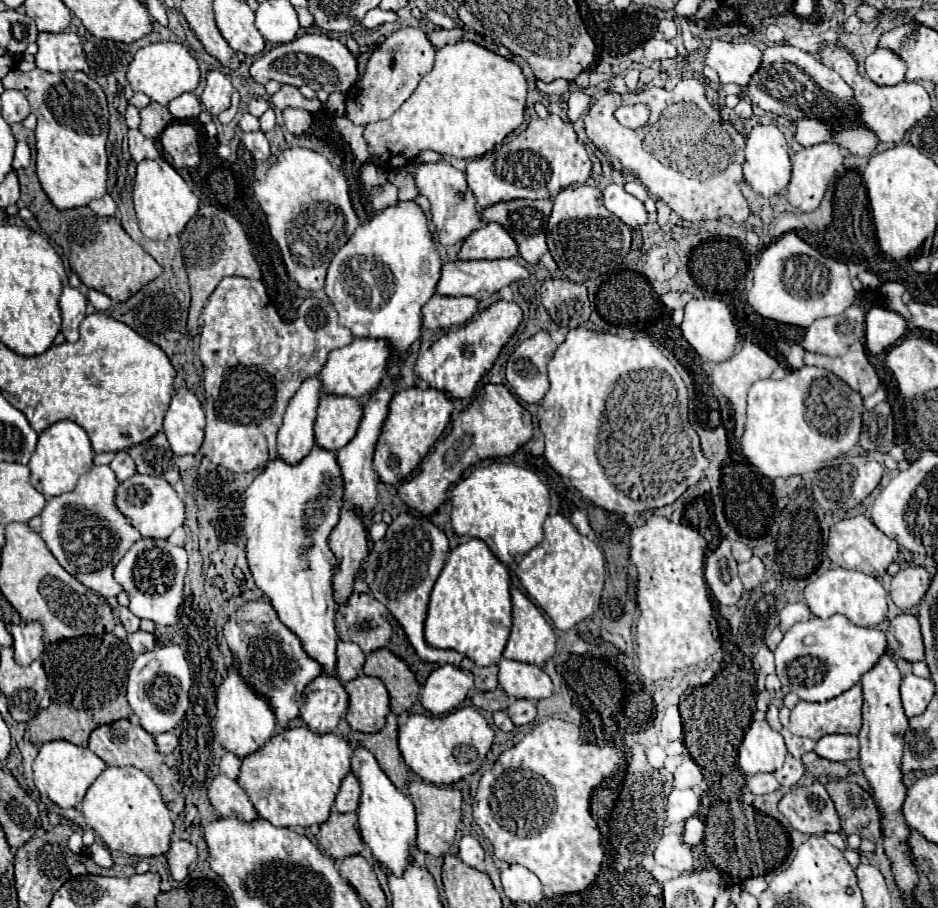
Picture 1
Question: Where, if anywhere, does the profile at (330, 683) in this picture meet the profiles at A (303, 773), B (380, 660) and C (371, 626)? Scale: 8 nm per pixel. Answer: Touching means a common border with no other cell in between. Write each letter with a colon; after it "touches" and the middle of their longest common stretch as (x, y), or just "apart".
A: touches (317, 732)
B: apart
C: apart

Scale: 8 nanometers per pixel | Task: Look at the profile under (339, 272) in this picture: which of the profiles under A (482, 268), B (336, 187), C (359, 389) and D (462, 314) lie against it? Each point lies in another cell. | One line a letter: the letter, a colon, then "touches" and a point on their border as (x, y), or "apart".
A: touches (438, 279)
B: touches (335, 254)
C: touches (385, 343)
D: touches (422, 313)

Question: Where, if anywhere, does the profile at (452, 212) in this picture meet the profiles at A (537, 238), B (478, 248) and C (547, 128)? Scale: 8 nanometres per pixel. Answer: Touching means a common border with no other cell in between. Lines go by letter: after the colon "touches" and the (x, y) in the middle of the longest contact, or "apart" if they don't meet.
A: touches (480, 216)
B: touches (472, 233)
C: touches (471, 191)

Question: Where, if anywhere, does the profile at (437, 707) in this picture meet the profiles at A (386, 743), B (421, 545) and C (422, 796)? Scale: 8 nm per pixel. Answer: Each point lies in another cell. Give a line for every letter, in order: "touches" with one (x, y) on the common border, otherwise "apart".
A: apart
B: touches (449, 663)
C: apart

